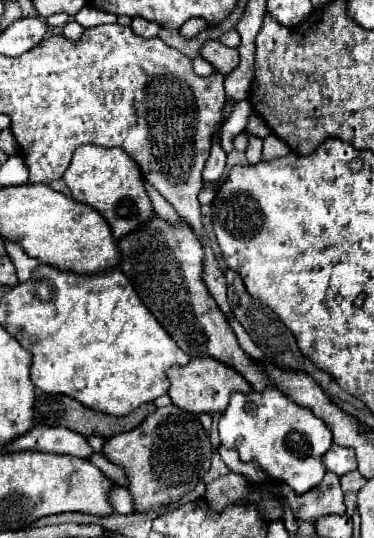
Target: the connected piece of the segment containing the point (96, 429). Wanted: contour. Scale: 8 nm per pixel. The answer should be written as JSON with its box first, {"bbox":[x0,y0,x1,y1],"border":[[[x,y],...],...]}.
{"bbox":[34,394,154,438],"border":[[[38,394],[36,404],[34,404],[34,424],[50,424],[50,426],[66,426],[78,434],[84,436],[102,436],[102,438],[110,438],[114,434],[122,434],[128,430],[134,430],[136,426],[140,426],[140,422],[154,410],[152,404],[144,404],[140,408],[136,408],[132,414],[128,416],[108,416],[102,412],[94,412],[92,408],[86,408],[84,404],[72,400],[70,396],[62,396],[62,394]]]}

